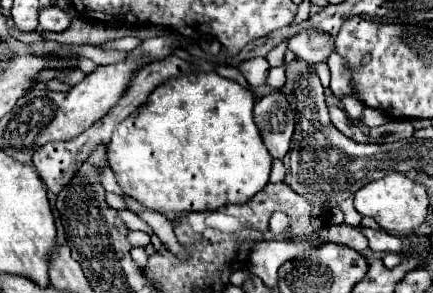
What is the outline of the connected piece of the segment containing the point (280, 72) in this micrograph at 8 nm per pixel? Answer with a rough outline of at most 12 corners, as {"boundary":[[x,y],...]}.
{"boundary":[[271,68],[265,84],[279,90],[285,82],[285,70]]}

